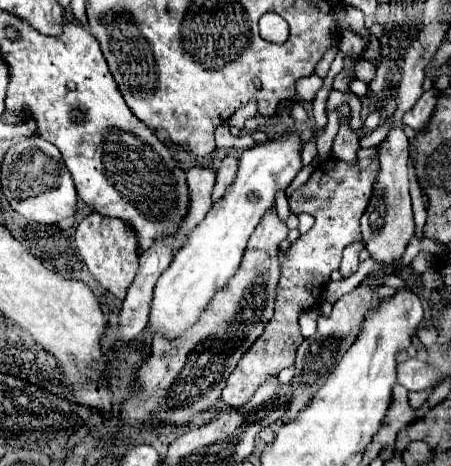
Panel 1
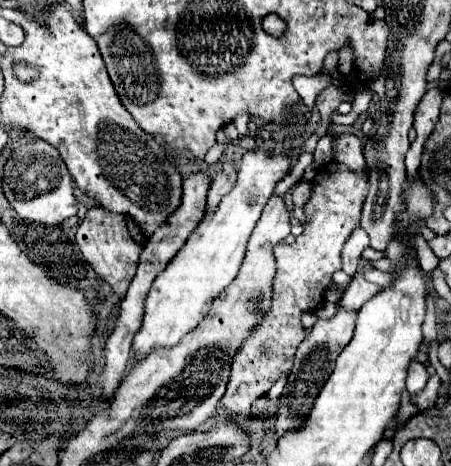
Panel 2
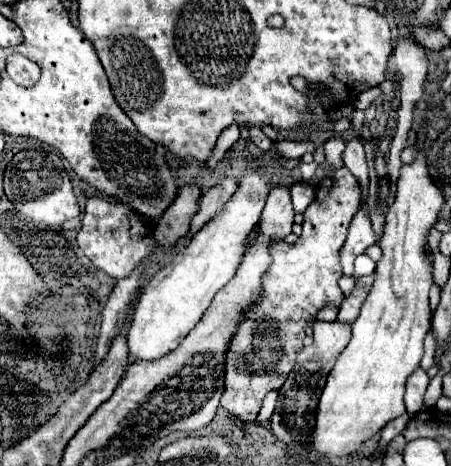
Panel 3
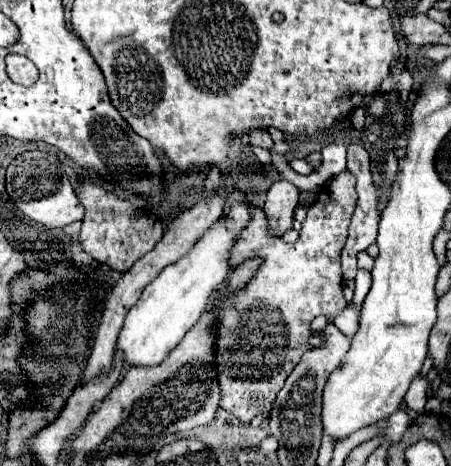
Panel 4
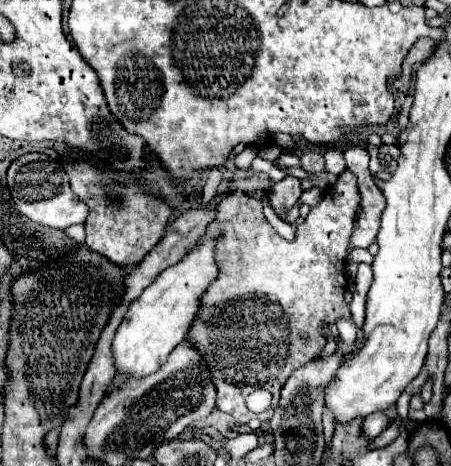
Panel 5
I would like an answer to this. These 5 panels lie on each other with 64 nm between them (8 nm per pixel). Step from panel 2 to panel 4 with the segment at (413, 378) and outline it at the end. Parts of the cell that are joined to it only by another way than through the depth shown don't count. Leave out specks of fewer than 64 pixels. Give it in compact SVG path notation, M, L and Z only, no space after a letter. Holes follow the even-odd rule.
M416 378L416 380L410 384L404 400L406 400L408 408L418 410L418 412L424 412L424 404L426 404L426 380Z

